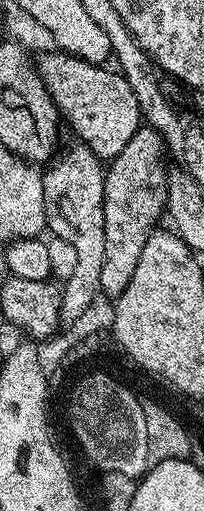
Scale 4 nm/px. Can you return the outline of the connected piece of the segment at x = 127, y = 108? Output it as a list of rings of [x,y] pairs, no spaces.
[[[51,52],[41,55],[40,61],[38,60],[38,69],[46,78],[46,88],[53,104],[63,115],[63,118],[65,115],[69,123],[72,124],[73,129],[80,136],[77,138],[83,144],[88,145],[96,157],[101,159],[116,157],[118,151],[122,151],[122,147],[126,147],[126,143],[130,143],[130,139],[138,132],[142,124],[138,98],[134,95],[130,83],[119,71],[112,74],[108,67],[91,65],[88,61],[80,60],[79,57],[71,57],[69,53]]]

